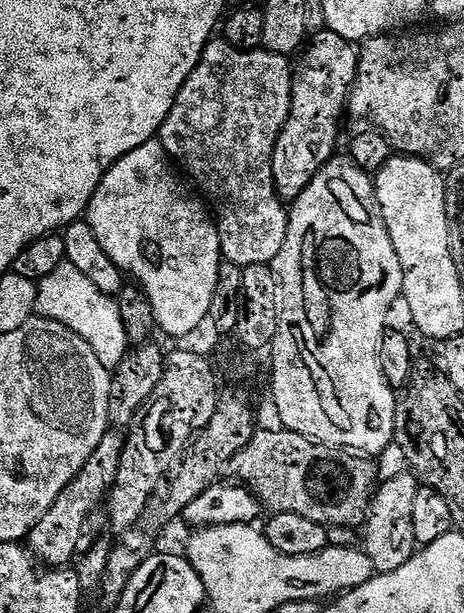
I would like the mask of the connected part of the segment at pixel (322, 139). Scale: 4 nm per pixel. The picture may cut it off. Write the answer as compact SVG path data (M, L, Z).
M326 28L320 30L320 34L310 35L305 49L298 55L299 66L297 62L291 76L289 116L285 120L283 131L279 134L271 161L275 187L280 192L287 192L287 190L298 192L309 188L313 176L317 176L317 172L321 172L321 168L336 157L335 145L339 142L339 121L343 118L343 110L345 114L348 109L351 91L359 73L359 51L356 43L351 43L347 39L350 37L344 36L340 31Z

